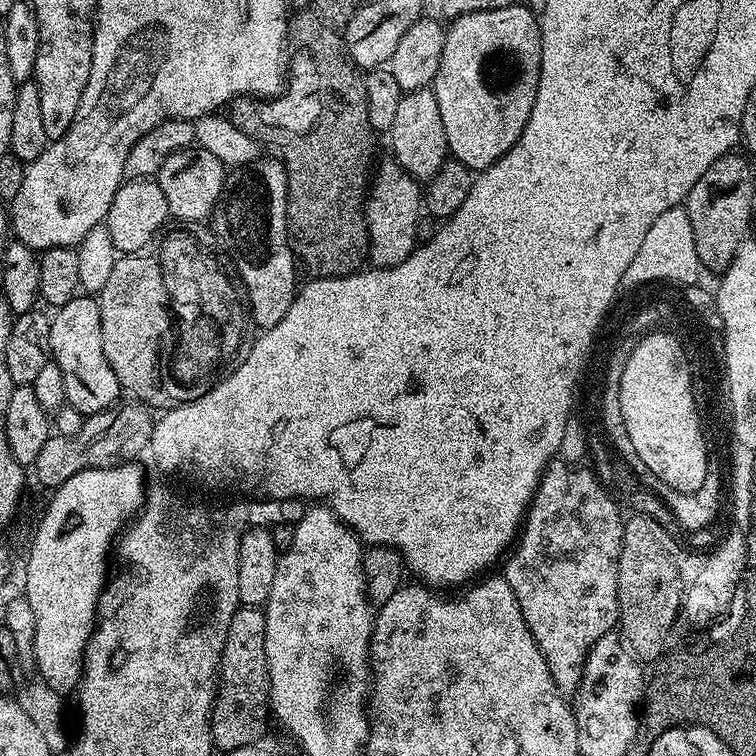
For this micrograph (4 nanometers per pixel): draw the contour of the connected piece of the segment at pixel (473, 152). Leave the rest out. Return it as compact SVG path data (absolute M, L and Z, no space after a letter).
M520 2L498 10L458 16L447 25L442 62L438 62L438 74L430 87L438 98L438 110L442 114L442 126L446 126L446 142L451 159L462 162L467 168L483 170L498 162L498 158L502 158L502 154L506 154L514 142L518 142L530 118L530 110L534 110L541 54L538 16Z

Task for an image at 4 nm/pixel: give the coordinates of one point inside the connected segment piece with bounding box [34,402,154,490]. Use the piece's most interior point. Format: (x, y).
(117, 435)

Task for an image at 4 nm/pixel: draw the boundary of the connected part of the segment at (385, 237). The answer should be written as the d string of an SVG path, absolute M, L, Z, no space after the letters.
M385 160L385 164L381 168L379 165L371 177L364 214L364 221L368 224L367 255L377 268L398 266L398 262L406 262L406 258L410 258L412 251L418 247L416 223L420 220L420 212L422 216L421 185L395 160Z

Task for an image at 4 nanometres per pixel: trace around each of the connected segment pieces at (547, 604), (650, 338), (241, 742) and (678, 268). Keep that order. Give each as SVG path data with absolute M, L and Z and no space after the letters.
M557 458L544 469L542 478L536 487L534 498L530 502L528 512L524 515L524 523L520 529L519 536L514 541L514 547L507 553L503 561L504 569L502 575L504 581L514 590L514 598L518 598L518 606L522 606L522 618L526 618L526 626L530 626L530 634L538 642L542 654L546 658L546 666L550 666L550 674L558 686L558 690L566 698L575 697L578 686L582 682L584 673L584 663L588 657L588 652L608 632L617 627L619 621L619 602L618 602L618 562L619 551L622 550L623 526L625 517L620 516L620 508L612 501L612 496L607 492L605 485L591 471L583 472L583 467L573 466L563 459Z
M655 330L641 335L622 373L621 414L639 458L648 465L648 474L657 472L657 477L662 478L665 488L679 492L697 492L702 482L706 482L709 468L704 463L704 448L698 446L696 415L690 414L692 392L688 392L688 380L684 372L680 348L672 344L666 333Z
M242 606L234 614L234 618L230 622L230 630L226 634L226 646L222 650L222 658L220 659L220 670L218 673L218 687L216 690L216 701L212 703L212 720L209 722L212 731L212 742L217 749L221 748L221 753L227 754L230 750L238 750L242 746L250 746L257 743L264 732L264 727L270 724L270 701L268 699L268 663L266 662L266 622L264 621L264 613L256 606Z
M683 206L666 210L650 226L646 238L638 254L634 254L634 262L624 275L623 287L632 290L645 285L655 285L657 282L667 282L669 285L695 285L702 275L702 267L698 260L697 249L694 247L694 230L690 226L688 212Z

